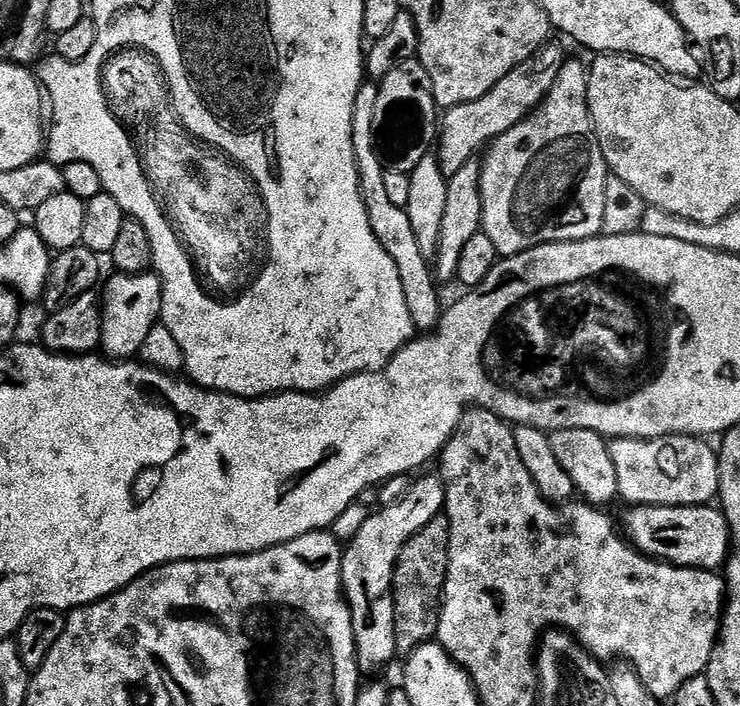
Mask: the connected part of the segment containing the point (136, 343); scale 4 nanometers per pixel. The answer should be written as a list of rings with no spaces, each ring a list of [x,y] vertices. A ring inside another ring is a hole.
[[[149,270],[130,274],[122,272],[112,274],[103,285],[102,291],[102,334],[99,351],[113,362],[128,362],[140,356],[142,346],[146,342],[150,330],[161,323],[162,281],[155,271]]]

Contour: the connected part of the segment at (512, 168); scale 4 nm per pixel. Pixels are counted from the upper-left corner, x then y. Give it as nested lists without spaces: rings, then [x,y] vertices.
[[[565,59],[562,70],[558,70],[558,78],[554,78],[554,86],[550,86],[550,94],[539,108],[506,134],[492,141],[480,165],[480,193],[482,194],[482,230],[494,242],[497,257],[517,256],[520,252],[528,252],[543,244],[561,244],[571,240],[588,240],[591,236],[603,233],[603,215],[606,209],[606,184],[609,178],[608,163],[602,154],[600,140],[596,137],[596,127],[592,124],[592,115],[588,109],[588,68],[580,60]]]

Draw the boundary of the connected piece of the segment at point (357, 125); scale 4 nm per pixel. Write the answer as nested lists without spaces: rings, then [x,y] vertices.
[[[366,82],[358,90],[358,98],[354,98],[354,158],[358,166],[358,178],[360,179],[360,193],[366,202],[366,210],[370,218],[370,226],[382,242],[386,254],[394,258],[394,266],[398,266],[398,278],[402,278],[402,294],[406,294],[406,310],[410,310],[412,327],[417,333],[427,334],[436,331],[440,325],[442,315],[442,303],[440,304],[440,292],[436,289],[437,279],[434,277],[434,268],[424,257],[422,238],[410,226],[410,218],[407,211],[398,206],[389,198],[386,191],[385,161],[376,142],[374,134],[374,114],[378,107],[379,83]]]

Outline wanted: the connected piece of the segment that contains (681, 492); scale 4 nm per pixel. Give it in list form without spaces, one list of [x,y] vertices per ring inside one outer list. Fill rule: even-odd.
[[[663,436],[662,438],[654,438],[653,440],[635,440],[634,438],[622,438],[621,440],[612,440],[609,443],[608,449],[610,450],[610,462],[614,462],[614,474],[618,478],[618,496],[619,499],[622,501],[625,500],[625,505],[628,506],[635,506],[638,504],[645,504],[646,506],[694,506],[695,504],[703,504],[705,506],[711,505],[713,501],[719,497],[720,494],[720,457],[718,455],[717,449],[715,447],[712,448],[707,439],[701,438],[699,436]]]

